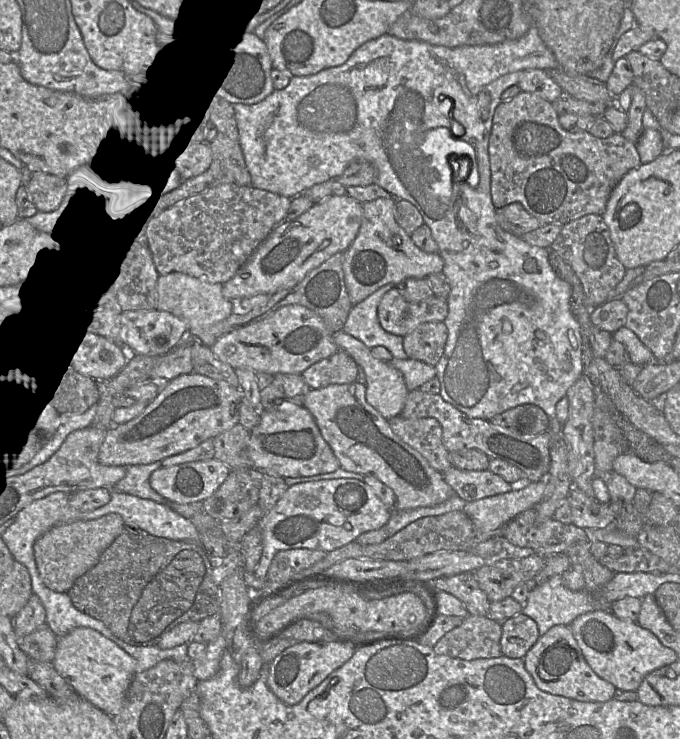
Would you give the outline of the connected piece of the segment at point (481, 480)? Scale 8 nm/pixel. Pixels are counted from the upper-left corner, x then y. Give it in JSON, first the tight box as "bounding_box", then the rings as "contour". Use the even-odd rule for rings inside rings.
{"bounding_box":[442,467,513,503],"contour":[[[450,467],[442,473],[442,476],[455,495],[465,503],[509,493],[513,490],[512,485],[488,469],[465,471]]]}

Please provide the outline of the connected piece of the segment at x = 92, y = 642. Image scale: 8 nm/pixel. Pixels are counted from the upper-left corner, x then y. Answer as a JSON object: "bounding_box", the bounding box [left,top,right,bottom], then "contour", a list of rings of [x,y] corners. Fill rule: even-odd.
{"bounding_box":[52,627,137,717],"contour":[[[77,627],[58,638],[52,664],[80,697],[113,717],[124,706],[128,688],[135,675],[137,660],[98,631]]]}

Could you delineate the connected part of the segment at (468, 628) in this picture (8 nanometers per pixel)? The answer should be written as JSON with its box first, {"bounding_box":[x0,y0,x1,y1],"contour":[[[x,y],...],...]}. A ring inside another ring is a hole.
{"bounding_box":[432,616,502,660],"contour":[[[488,616],[465,617],[460,625],[447,632],[432,648],[436,654],[447,655],[462,660],[480,658],[496,658],[502,655],[500,639],[502,635],[502,622]]]}

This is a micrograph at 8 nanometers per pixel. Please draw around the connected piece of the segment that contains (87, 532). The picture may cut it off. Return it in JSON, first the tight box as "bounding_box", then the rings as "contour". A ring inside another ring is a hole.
{"bounding_box":[33,513,124,593],"contour":[[[110,513],[95,520],[58,525],[47,531],[33,546],[36,566],[44,584],[54,592],[67,593],[79,577],[98,563],[124,526],[119,514]]]}

